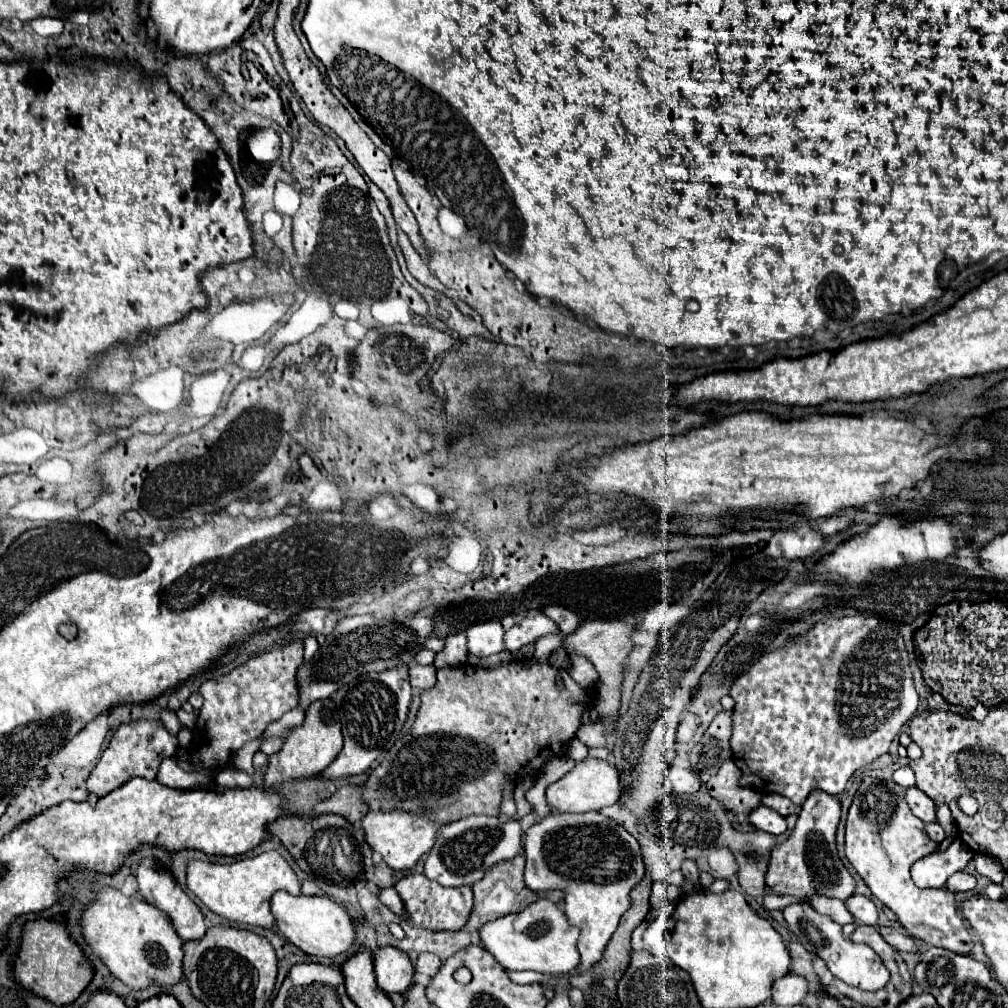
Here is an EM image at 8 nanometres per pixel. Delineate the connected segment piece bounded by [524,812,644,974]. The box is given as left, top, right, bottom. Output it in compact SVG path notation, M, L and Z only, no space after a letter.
M584 812L584 814L564 814L564 816L544 816L540 822L532 824L526 830L526 846L524 854L528 858L528 874L524 878L528 880L528 888L534 892L540 890L562 890L566 894L564 898L564 912L572 924L580 928L580 940L578 940L578 950L582 956L580 968L576 968L572 974L580 974L582 970L588 970L594 966L608 940L612 938L618 920L622 914L630 908L630 892L634 886L638 886L644 878L644 862L640 854L638 840L624 830L618 822L602 816L600 812Z

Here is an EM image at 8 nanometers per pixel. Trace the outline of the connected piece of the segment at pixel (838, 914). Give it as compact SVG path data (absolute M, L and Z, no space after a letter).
M812 896L810 898L812 900L812 906L818 910L818 912L822 912L822 914L826 914L826 916L830 916L834 922L838 922L838 924L856 924L856 920L854 920L854 916L850 916L850 912L848 912L848 908L846 908L846 904L842 902L842 900L836 900L836 898L828 898L828 896Z

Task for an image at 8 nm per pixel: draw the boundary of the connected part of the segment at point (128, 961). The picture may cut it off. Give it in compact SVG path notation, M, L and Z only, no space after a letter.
M102 888L96 900L90 902L82 916L82 934L94 954L110 968L110 972L132 990L148 988L150 984L178 984L182 980L182 946L170 918L152 908L152 904L128 898L116 888Z

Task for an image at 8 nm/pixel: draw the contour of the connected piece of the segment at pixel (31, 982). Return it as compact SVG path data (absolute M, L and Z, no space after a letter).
M36 920L24 926L22 948L14 964L14 976L24 988L32 990L36 996L56 1006L66 1006L72 1004L82 994L82 990L92 982L94 968L84 956L80 944L76 944L70 938L64 924L52 920Z

